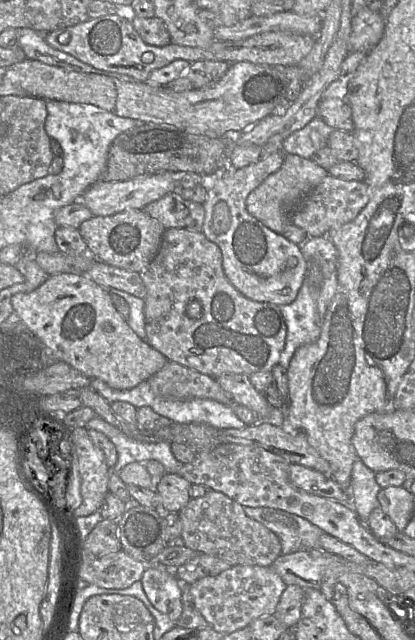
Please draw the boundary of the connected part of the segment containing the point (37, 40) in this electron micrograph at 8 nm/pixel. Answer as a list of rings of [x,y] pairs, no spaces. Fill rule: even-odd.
[[[30,28],[16,29],[19,29],[19,46],[23,49],[28,59],[38,60],[48,65],[58,66],[76,72],[105,75],[124,82],[139,82],[129,75],[94,68],[68,53],[53,48],[45,40],[48,32],[38,32]]]

